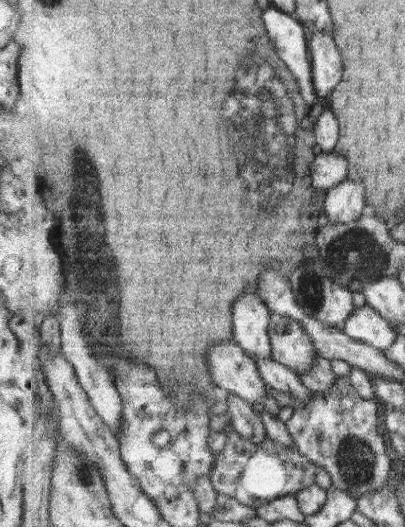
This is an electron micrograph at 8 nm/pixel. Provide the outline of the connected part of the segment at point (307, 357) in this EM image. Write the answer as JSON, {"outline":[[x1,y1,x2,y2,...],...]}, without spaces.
{"outline":[[273,312,270,332,276,360,295,368,301,374,309,372,319,362,322,353,299,319]]}

